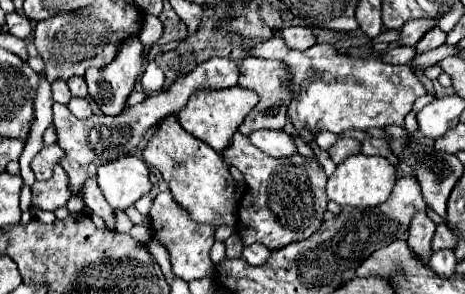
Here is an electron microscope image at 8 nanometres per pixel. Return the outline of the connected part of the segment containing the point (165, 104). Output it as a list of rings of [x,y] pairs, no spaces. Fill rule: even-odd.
[[[211,57],[209,61],[197,65],[191,73],[183,75],[177,79],[173,85],[167,89],[149,95],[143,103],[127,107],[121,115],[117,117],[107,117],[107,115],[91,115],[89,119],[77,119],[69,113],[69,109],[61,103],[53,103],[53,123],[57,127],[57,143],[65,149],[67,157],[61,161],[61,167],[65,169],[69,177],[69,187],[71,195],[81,197],[81,189],[87,179],[93,179],[97,173],[99,165],[105,165],[113,159],[119,159],[123,155],[129,155],[137,143],[145,137],[147,129],[155,127],[165,115],[169,113],[179,113],[183,105],[189,101],[189,97],[197,91],[213,91],[213,89],[229,89],[235,87],[239,79],[239,67],[235,61],[225,59],[225,57]]]

